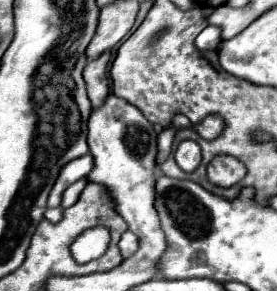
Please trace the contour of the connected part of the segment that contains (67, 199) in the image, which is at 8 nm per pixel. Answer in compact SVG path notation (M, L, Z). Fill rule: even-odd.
M80 179L80 181L76 181L74 185L70 185L66 191L64 191L64 197L62 197L62 209L66 209L66 207L72 207L76 201L78 201L78 193L82 193L82 189L86 187L86 181L84 179Z

